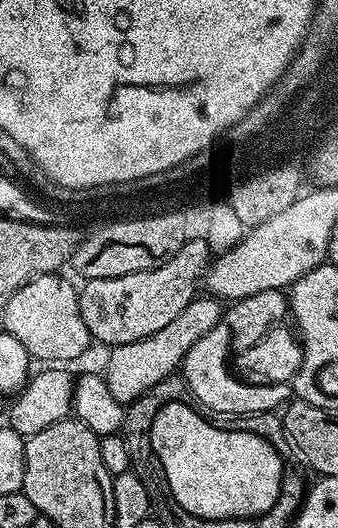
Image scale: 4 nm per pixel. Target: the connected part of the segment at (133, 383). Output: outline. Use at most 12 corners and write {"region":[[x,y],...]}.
{"region":[[198,295],[161,331],[113,346],[108,391],[125,407],[177,374],[224,305]]}

